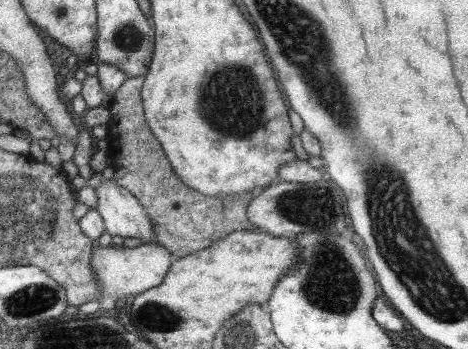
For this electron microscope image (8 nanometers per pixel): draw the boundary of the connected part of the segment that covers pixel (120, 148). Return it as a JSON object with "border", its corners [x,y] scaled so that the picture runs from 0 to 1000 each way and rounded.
{"border":[[[306,215],[271,221],[226,301],[237,330],[226,352],[233,470],[241,481],[237,521],[269,539],[297,573],[333,659],[333,696],[363,722],[370,751],[453,705],[462,688],[496,665],[530,659],[536,639],[526,622],[526,596],[536,579],[541,550],[466,567],[432,559],[385,519],[310,347],[299,278],[308,223]]]}

